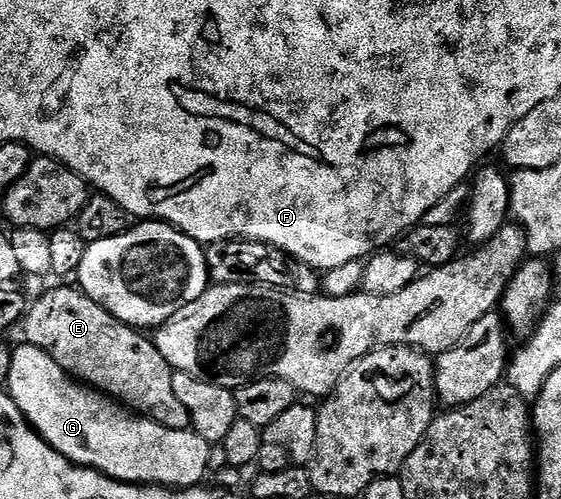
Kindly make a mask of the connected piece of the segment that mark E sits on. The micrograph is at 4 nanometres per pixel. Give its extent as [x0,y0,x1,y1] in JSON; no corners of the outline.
[22,287,191,431]

